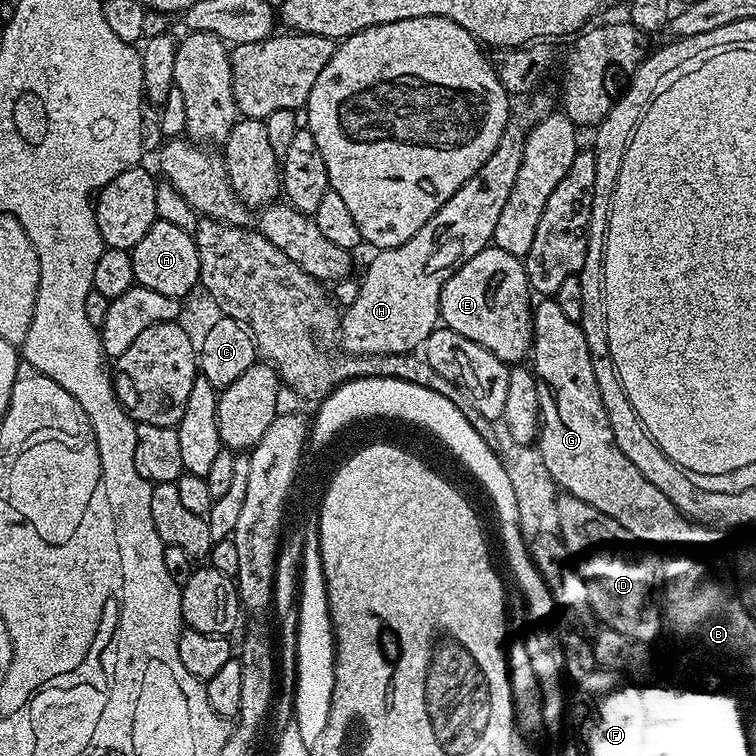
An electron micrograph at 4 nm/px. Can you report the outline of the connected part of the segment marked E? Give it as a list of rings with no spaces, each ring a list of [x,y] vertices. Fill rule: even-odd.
[[[495,246],[483,248],[470,262],[466,262],[454,272],[444,283],[440,291],[440,318],[450,330],[462,334],[462,338],[470,338],[470,342],[478,342],[486,346],[496,357],[509,366],[516,366],[520,360],[532,351],[532,313],[533,305],[528,305],[530,289],[524,273],[521,257],[506,254],[506,250]]]

